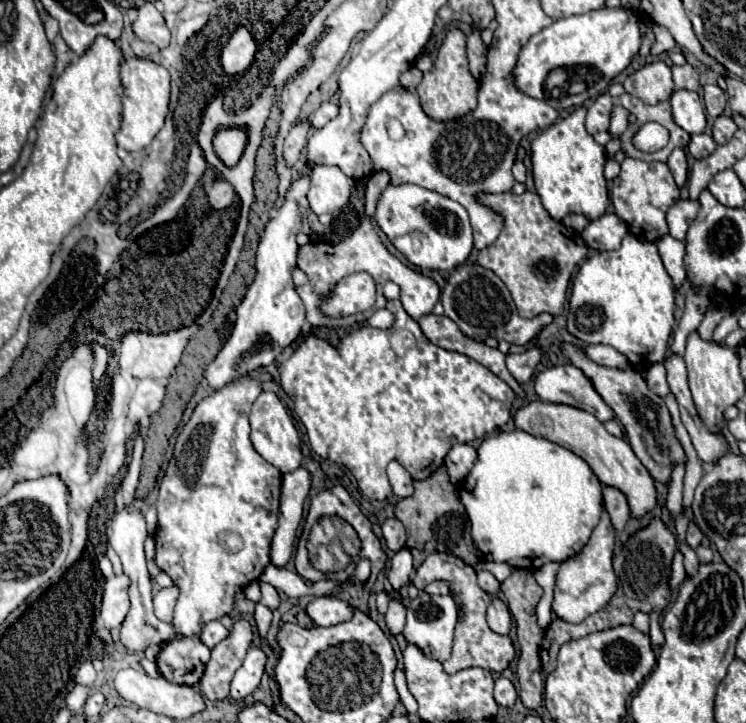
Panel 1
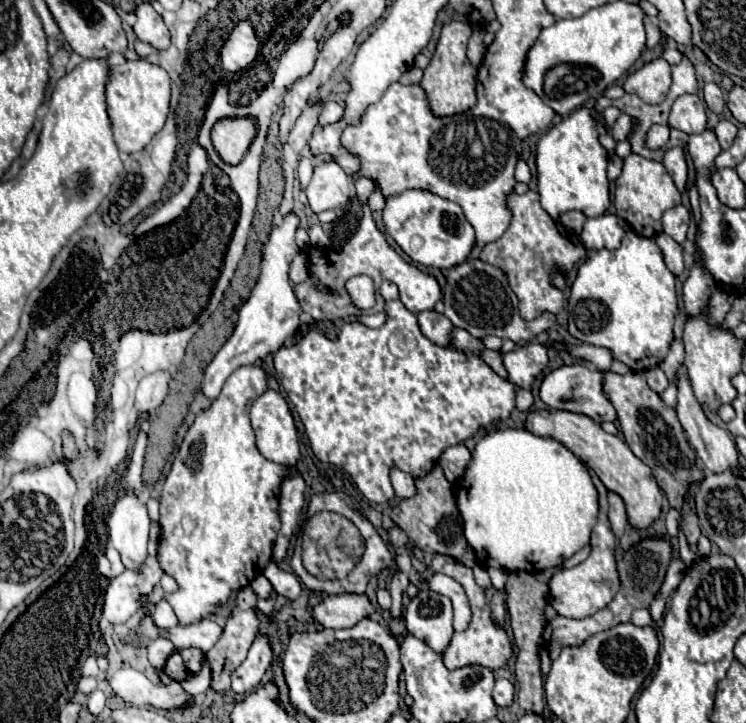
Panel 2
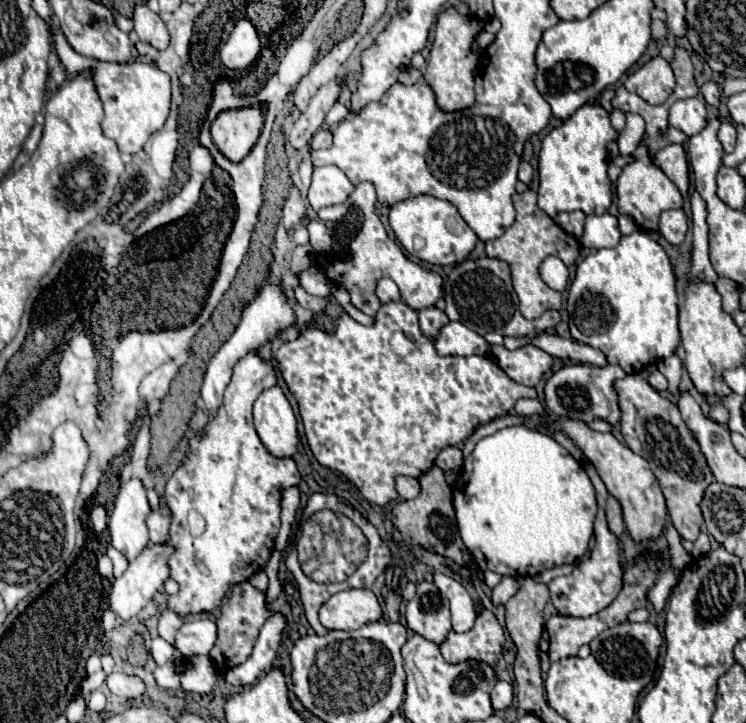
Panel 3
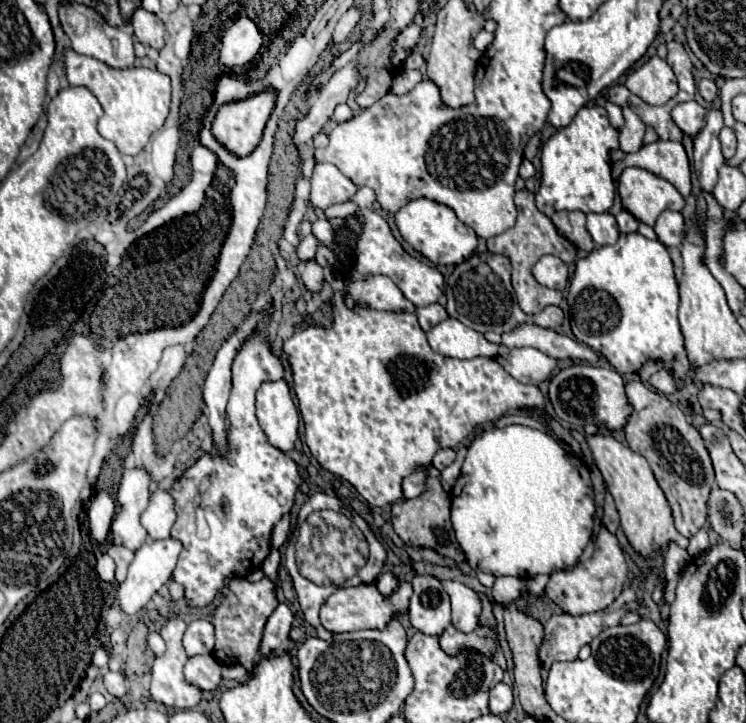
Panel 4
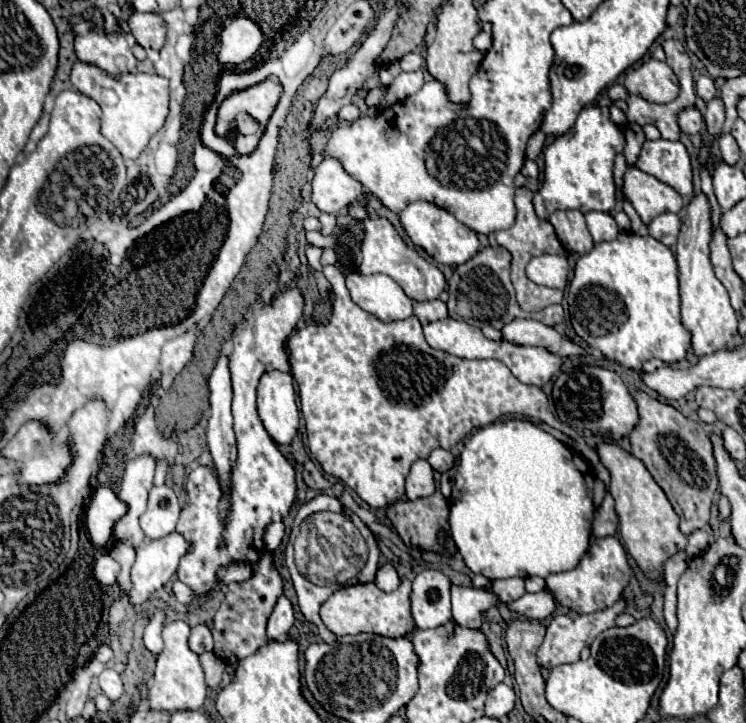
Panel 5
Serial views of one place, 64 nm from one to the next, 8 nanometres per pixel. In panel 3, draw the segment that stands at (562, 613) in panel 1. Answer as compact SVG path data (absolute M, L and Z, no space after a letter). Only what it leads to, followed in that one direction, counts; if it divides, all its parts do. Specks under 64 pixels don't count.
M588 462L586 466L586 474L592 482L592 486L596 488L596 500L598 500L598 516L594 522L594 538L596 544L592 548L592 554L588 560L580 562L570 574L566 576L558 576L554 580L550 580L548 588L550 588L550 600L554 604L554 608L562 614L562 616L578 616L578 618L586 618L592 614L598 614L600 610L604 610L620 592L622 588L622 566L620 566L620 550L618 550L618 538L608 530L606 524L606 514L604 514L604 506L606 506L606 486L600 480L598 472L594 470L594 466Z

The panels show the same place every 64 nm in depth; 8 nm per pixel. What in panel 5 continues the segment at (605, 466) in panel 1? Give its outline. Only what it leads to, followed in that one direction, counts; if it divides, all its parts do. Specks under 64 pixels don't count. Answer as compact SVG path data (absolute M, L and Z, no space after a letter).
M600 442L596 446L596 452L600 456L600 462L610 472L610 494L616 502L620 532L628 552L650 578L660 578L666 558L670 558L678 550L684 550L688 544L688 538L678 528L680 518L676 516L672 504L664 496L664 490L654 482L642 460L620 448L616 442Z

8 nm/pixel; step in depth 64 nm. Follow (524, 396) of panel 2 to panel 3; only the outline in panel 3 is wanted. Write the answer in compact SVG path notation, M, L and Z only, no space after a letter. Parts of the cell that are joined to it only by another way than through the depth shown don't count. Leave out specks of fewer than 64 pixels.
M520 398L514 408L520 416L544 416L542 404L536 398Z

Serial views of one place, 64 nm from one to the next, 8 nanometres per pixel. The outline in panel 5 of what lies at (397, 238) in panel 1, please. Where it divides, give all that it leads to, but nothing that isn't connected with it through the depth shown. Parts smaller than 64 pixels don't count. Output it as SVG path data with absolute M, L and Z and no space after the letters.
M412 202L400 212L400 222L410 236L410 240L424 248L426 254L430 254L436 262L448 264L448 266L458 266L468 262L476 252L478 252L478 236L474 230L464 226L450 214L448 210L432 204L432 202Z

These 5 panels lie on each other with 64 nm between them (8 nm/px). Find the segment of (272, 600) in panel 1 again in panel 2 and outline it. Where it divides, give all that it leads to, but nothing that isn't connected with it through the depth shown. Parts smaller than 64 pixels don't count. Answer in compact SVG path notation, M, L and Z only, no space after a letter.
M260 574L260 576L256 576L256 580L252 580L252 590L260 596L260 598L270 598L270 594L272 594L272 586L270 586L270 582Z

